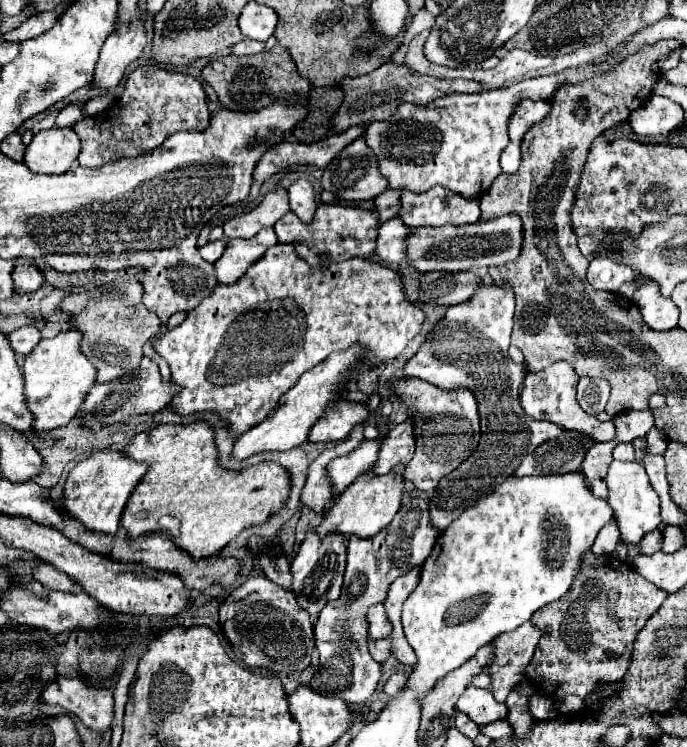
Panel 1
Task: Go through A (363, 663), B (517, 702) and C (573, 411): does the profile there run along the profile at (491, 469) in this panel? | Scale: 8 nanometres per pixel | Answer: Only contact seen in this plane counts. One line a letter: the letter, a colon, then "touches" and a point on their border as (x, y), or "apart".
A: touches (429, 516)
B: apart
C: touches (531, 417)

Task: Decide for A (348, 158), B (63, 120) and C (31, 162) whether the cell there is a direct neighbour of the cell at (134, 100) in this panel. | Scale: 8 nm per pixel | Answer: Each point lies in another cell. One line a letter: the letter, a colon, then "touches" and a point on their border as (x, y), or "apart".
A: apart
B: touches (79, 121)
C: touches (80, 144)

